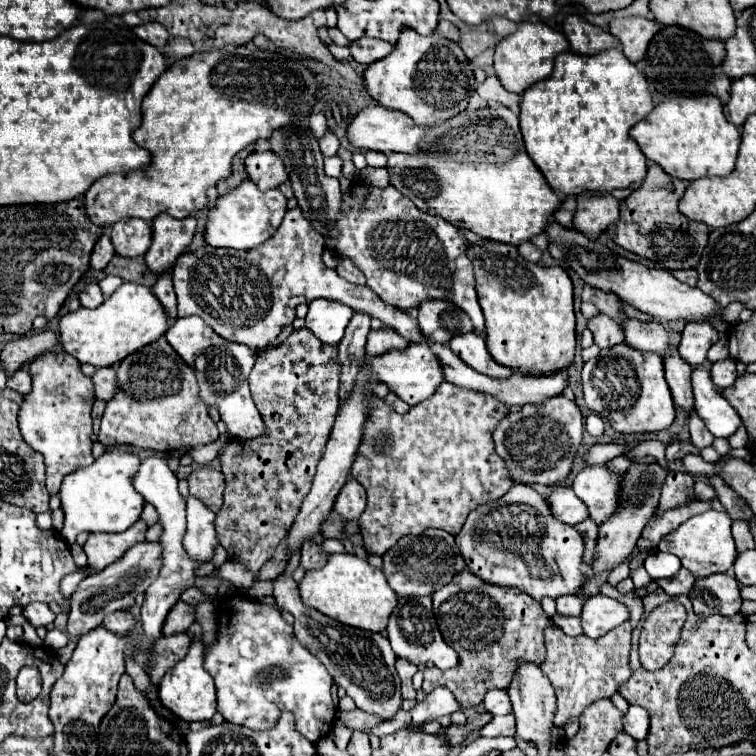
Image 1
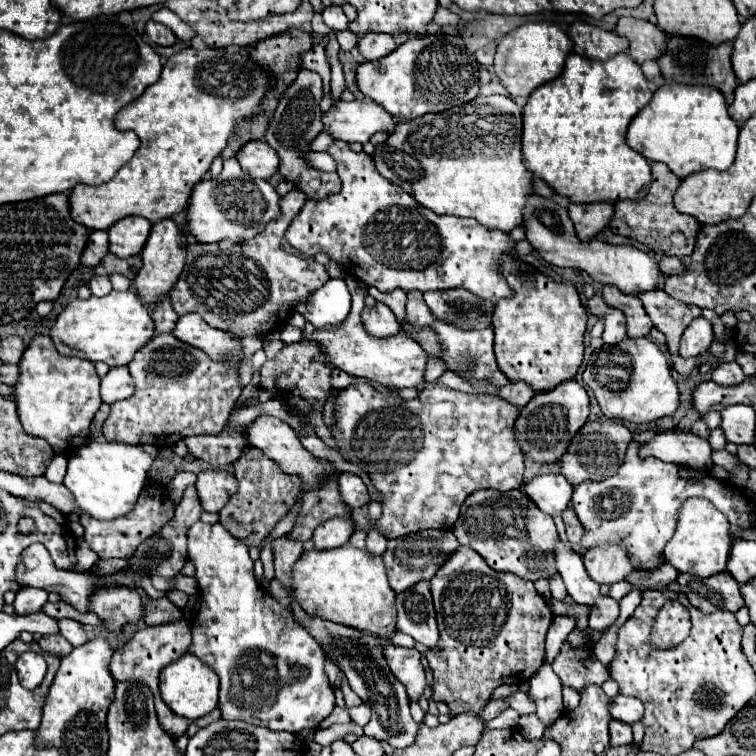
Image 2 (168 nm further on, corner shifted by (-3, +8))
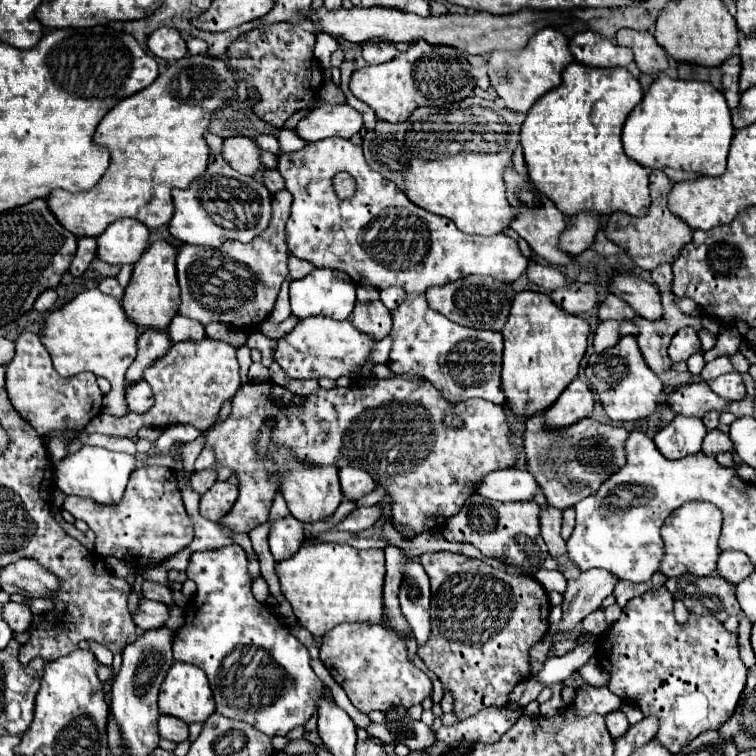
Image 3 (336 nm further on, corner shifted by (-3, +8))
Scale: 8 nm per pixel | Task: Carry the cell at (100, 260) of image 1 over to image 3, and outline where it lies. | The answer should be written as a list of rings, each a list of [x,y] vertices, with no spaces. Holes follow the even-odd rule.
[[[78,238],[78,252],[70,264],[70,274],[74,278],[82,276],[96,256],[96,238]]]

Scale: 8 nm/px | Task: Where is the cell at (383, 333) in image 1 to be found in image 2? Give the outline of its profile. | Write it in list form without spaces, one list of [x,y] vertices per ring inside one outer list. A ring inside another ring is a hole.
[[[376,302],[374,308],[370,310],[368,308],[362,310],[362,324],[366,332],[374,338],[386,338],[386,336],[394,336],[400,332],[400,324],[394,312],[382,302]]]

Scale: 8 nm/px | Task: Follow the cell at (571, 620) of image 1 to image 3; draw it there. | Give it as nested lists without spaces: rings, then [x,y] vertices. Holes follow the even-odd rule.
[[[596,610],[596,612],[592,612],[586,620],[582,621],[582,628],[586,630],[586,632],[590,632],[590,634],[594,634],[594,636],[598,636],[598,634],[602,634],[602,632],[606,632],[606,628],[608,628],[608,624],[606,624],[606,620],[604,620],[604,612],[602,610]]]

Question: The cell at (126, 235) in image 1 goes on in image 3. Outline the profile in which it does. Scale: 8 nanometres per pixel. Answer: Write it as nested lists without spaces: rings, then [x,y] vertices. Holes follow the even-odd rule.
[[[116,220],[96,238],[96,256],[106,264],[134,264],[148,248],[148,234],[148,228],[138,220]]]

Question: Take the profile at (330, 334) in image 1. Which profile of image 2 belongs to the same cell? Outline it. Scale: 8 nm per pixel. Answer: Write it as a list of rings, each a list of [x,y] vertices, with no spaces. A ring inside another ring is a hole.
[[[330,278],[308,298],[306,304],[298,304],[294,310],[304,314],[314,328],[342,326],[350,312],[350,292],[346,282],[340,278]]]

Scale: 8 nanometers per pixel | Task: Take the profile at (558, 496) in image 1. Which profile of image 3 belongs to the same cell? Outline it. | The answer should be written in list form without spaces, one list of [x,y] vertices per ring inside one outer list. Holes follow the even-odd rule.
[[[504,468],[504,470],[494,470],[486,474],[482,480],[476,482],[474,492],[498,500],[498,502],[510,502],[510,500],[534,500],[534,494],[538,490],[538,484],[534,476],[526,470],[518,468]]]

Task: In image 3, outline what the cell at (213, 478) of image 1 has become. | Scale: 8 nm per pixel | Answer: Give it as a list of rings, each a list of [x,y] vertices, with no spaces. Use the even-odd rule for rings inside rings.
[[[216,482],[202,498],[200,498],[200,514],[206,520],[218,522],[238,498],[238,488],[232,482]]]

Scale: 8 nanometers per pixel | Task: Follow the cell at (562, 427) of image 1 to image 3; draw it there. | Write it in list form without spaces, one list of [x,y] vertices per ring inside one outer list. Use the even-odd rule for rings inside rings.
[[[576,378],[560,398],[544,412],[546,424],[552,428],[564,428],[582,418],[588,418],[594,408],[594,396],[586,382]]]

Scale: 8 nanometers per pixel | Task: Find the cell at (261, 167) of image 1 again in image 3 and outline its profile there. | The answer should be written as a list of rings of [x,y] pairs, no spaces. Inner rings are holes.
[[[232,136],[222,144],[222,158],[240,174],[256,174],[262,168],[258,146],[252,138]]]

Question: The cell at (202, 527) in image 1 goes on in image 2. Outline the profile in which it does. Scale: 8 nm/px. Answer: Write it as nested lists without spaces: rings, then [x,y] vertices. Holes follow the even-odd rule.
[[[196,522],[190,532],[188,532],[188,560],[196,566],[196,582],[198,582],[198,588],[200,588],[200,596],[202,596],[202,604],[200,604],[200,610],[196,614],[196,620],[192,624],[192,646],[190,646],[190,652],[196,654],[204,664],[208,664],[220,678],[220,700],[218,700],[218,708],[222,712],[222,718],[224,720],[244,720],[244,722],[252,722],[252,724],[258,724],[258,726],[266,726],[270,730],[288,730],[288,732],[294,732],[298,734],[300,730],[316,730],[318,724],[330,716],[330,712],[334,710],[334,688],[330,686],[328,682],[328,676],[326,676],[326,670],[324,670],[324,664],[326,664],[326,656],[322,656],[322,648],[318,648],[318,642],[302,628],[296,624],[292,612],[282,606],[274,596],[270,596],[256,580],[254,580],[254,564],[248,556],[248,548],[234,540],[224,528],[222,524],[206,524],[206,522]]]

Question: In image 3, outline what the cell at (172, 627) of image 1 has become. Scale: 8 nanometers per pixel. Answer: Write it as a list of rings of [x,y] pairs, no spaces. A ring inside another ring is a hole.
[[[142,598],[138,608],[134,610],[134,624],[144,632],[164,626],[166,620],[168,620],[168,606],[162,602]]]

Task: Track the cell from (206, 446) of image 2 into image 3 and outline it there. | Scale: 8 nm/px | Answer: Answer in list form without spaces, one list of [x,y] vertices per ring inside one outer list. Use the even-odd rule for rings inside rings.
[[[396,376],[396,378],[366,378],[362,386],[346,386],[332,390],[320,388],[316,394],[298,396],[290,390],[274,384],[244,384],[232,398],[232,414],[226,422],[212,426],[206,430],[206,446],[212,446],[216,452],[216,462],[220,466],[230,466],[236,470],[240,480],[240,496],[232,510],[220,520],[232,532],[250,532],[252,528],[264,524],[270,514],[270,506],[274,496],[280,492],[280,472],[272,460],[272,452],[280,446],[294,452],[296,460],[304,460],[306,464],[316,466],[356,466],[364,468],[380,486],[388,490],[388,500],[392,506],[392,518],[396,524],[408,526],[414,532],[424,532],[430,528],[432,532],[440,532],[446,520],[460,512],[466,498],[472,494],[472,484],[478,478],[486,476],[492,470],[512,468],[516,464],[516,450],[510,444],[510,428],[506,424],[504,408],[498,404],[490,404],[486,400],[474,398],[460,404],[446,402],[440,392],[424,378],[418,376]],[[454,412],[462,418],[462,428],[448,428],[444,424],[444,416]],[[264,420],[274,420],[272,438],[264,456],[256,450],[256,440],[260,434],[260,426]]]

